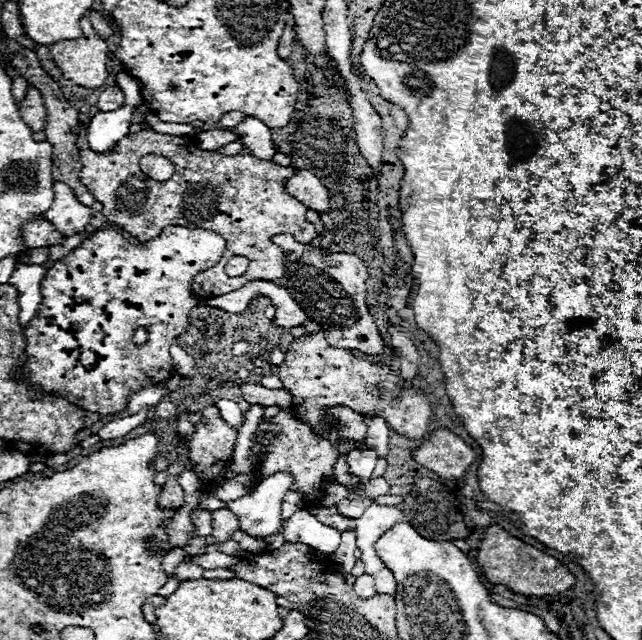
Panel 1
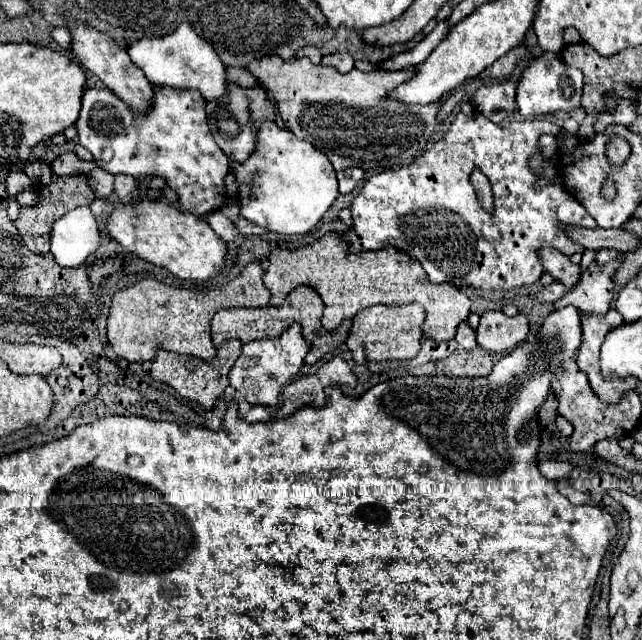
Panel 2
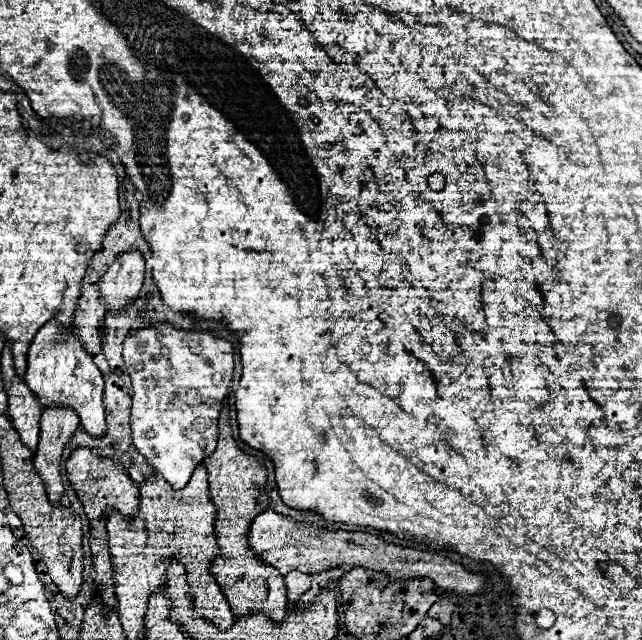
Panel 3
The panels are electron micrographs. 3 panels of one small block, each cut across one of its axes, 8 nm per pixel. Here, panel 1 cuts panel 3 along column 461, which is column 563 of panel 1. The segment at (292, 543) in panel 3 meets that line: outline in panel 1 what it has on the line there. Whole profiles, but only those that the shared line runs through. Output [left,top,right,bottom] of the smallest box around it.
[478,524,576,596]

